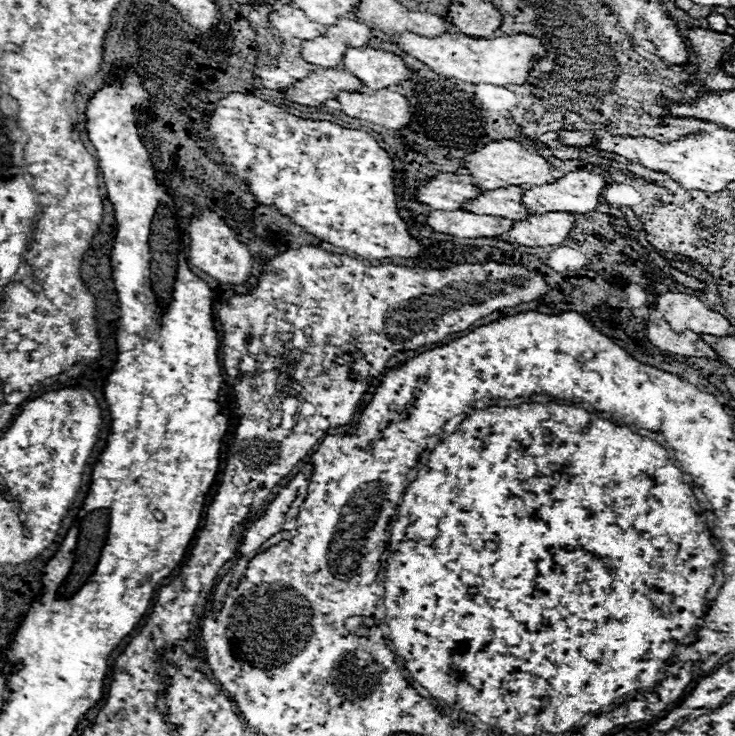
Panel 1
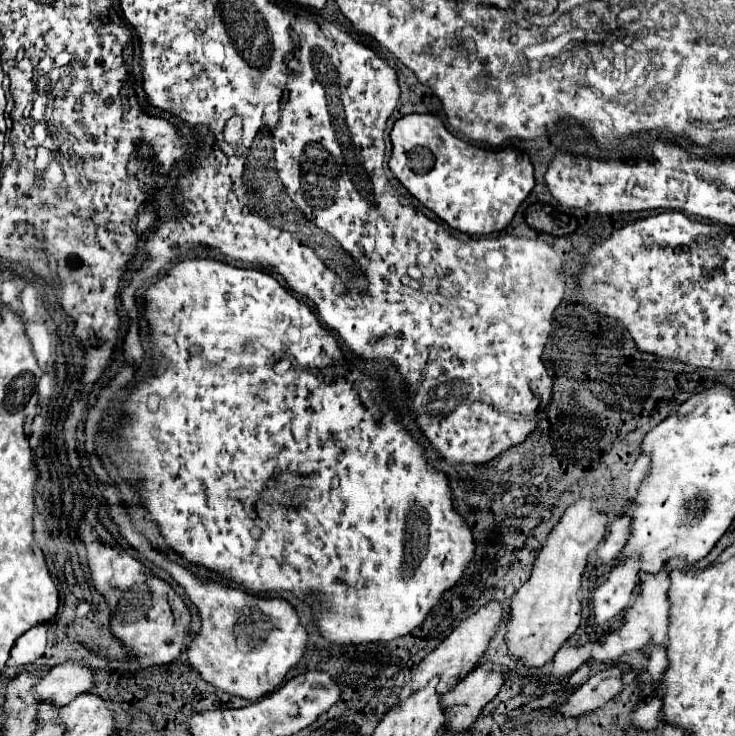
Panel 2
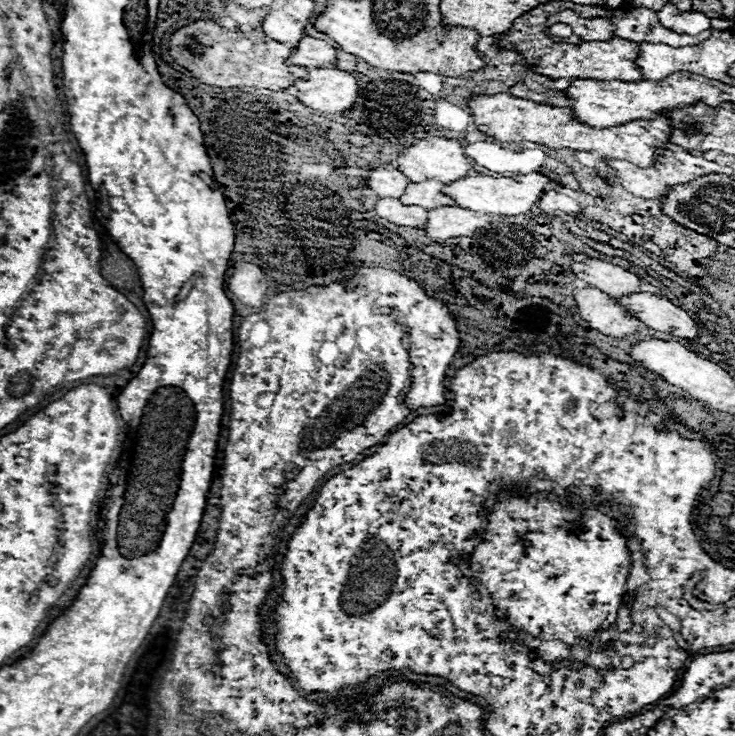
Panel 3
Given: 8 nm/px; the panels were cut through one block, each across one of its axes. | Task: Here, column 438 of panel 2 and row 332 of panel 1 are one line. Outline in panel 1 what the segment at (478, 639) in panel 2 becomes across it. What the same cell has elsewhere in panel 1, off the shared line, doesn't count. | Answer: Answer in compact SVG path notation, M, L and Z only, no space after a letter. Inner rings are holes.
M648 320L644 332L646 332L646 338L662 352L718 360L716 352L706 342L702 342L702 338L698 334L694 334L690 330L678 334L664 320Z

